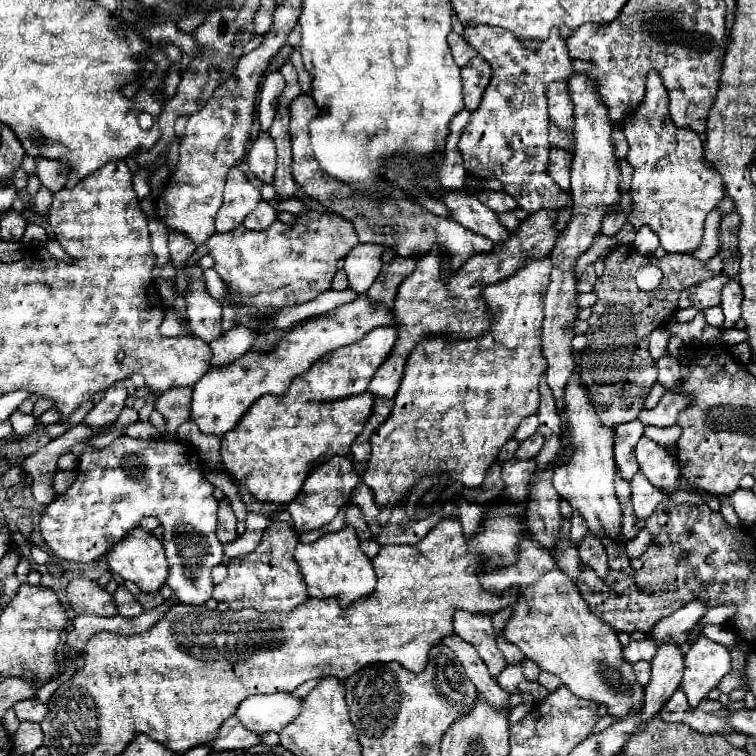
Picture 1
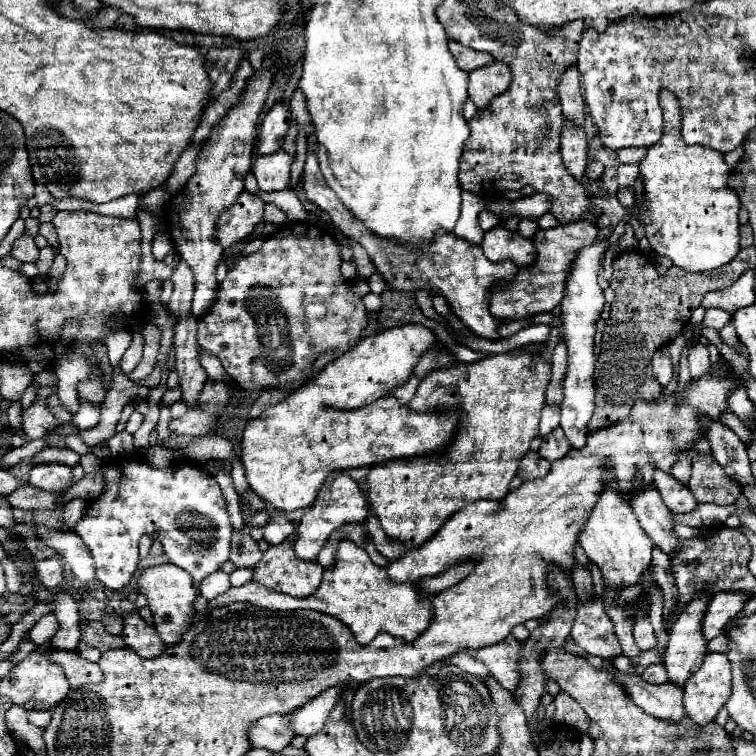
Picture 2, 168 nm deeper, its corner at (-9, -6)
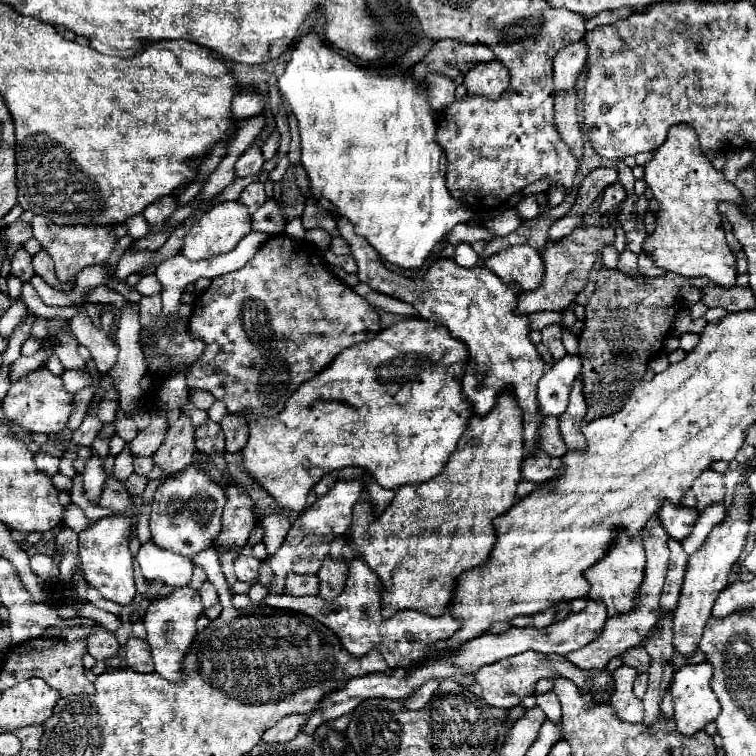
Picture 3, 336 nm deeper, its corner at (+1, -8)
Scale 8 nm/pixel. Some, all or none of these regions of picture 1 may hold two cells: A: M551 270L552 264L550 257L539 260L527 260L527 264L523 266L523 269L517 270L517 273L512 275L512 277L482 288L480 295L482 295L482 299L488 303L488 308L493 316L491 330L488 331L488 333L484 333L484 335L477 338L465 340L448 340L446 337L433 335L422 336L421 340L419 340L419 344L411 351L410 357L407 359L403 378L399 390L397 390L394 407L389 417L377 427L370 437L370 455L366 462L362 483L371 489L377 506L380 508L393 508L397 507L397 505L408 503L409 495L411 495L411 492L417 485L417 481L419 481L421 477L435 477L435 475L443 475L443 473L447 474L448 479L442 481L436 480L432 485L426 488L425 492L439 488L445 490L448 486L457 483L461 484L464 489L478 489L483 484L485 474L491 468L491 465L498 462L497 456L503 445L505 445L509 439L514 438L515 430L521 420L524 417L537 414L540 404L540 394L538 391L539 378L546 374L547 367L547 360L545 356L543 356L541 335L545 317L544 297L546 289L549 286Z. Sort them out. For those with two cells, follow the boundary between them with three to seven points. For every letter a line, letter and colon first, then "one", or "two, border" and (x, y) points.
A: one

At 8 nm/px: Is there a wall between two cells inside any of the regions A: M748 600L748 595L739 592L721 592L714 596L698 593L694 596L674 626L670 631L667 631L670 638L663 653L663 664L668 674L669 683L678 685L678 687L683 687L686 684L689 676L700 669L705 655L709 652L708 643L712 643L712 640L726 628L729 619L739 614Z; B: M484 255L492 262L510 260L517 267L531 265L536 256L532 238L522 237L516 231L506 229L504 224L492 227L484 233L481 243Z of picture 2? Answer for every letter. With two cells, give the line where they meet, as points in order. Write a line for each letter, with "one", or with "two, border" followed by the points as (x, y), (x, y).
A: two, border (711, 596), (707, 601), (700, 624), (703, 638), (707, 643)
B: one

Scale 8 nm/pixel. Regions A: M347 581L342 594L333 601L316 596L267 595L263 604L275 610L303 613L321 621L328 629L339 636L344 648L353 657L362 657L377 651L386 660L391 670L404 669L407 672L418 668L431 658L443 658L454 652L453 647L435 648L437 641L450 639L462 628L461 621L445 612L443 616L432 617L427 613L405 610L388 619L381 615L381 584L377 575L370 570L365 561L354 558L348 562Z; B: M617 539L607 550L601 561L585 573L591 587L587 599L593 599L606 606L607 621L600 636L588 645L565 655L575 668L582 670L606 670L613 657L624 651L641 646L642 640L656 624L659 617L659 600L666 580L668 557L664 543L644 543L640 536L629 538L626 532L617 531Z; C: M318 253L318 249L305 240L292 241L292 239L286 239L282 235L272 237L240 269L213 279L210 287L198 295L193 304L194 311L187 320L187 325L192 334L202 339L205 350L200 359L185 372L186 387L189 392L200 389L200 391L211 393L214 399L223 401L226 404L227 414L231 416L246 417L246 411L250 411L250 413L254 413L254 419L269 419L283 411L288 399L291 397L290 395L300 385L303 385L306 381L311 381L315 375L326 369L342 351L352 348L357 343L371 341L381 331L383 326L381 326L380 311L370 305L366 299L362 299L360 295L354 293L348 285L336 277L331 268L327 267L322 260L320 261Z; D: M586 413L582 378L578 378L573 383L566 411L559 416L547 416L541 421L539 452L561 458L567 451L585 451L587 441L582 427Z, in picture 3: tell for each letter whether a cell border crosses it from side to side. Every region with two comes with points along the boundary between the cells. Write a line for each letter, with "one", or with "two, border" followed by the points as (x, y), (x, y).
A: one
B: two, border (643, 545), (645, 567), (636, 604), (627, 612), (615, 614), (607, 618)
C: one
D: two, border (558, 416), (559, 431), (567, 450)

